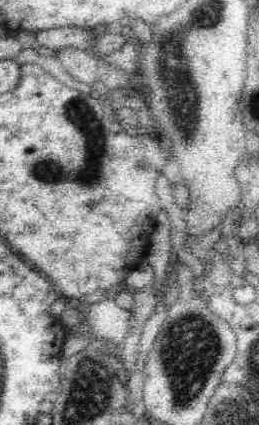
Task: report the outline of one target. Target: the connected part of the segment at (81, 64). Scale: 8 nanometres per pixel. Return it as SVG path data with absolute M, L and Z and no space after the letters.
M64 46L54 52L60 64L79 82L93 86L98 81L98 66L100 61L85 50Z

